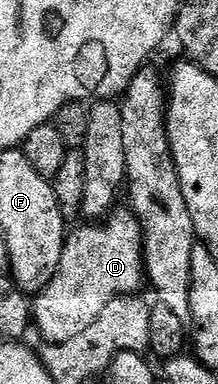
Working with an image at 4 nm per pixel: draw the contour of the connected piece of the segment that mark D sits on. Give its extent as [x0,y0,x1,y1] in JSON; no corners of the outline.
[34,208,146,343]

